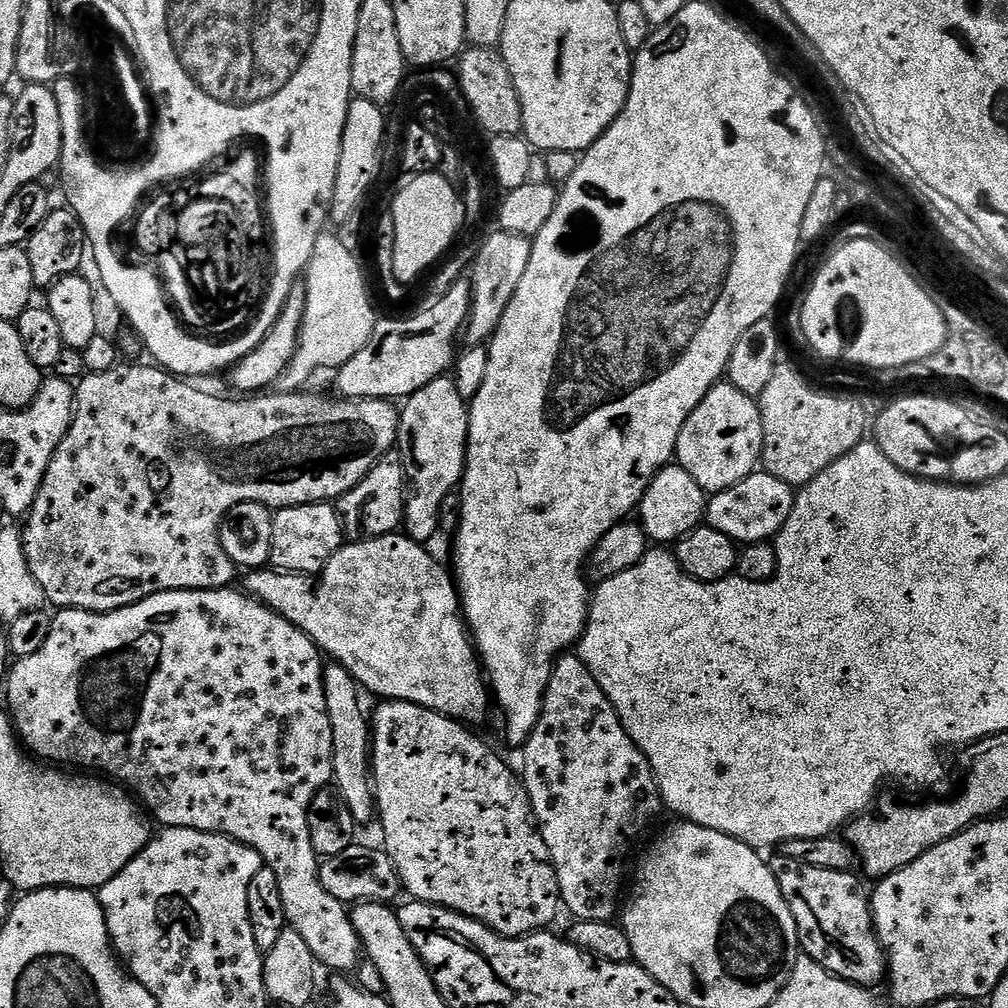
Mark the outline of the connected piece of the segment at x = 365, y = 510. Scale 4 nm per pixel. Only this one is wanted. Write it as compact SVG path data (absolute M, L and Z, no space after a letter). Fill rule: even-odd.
M396 458L379 460L362 478L362 482L358 482L358 486L354 486L338 501L340 524L344 527L345 537L349 541L359 542L393 535L403 525L405 499L406 477L403 463Z

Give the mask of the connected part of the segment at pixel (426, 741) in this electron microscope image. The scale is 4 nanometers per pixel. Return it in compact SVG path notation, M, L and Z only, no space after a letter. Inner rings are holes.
M384 700L376 708L376 713L371 713L370 716L370 772L374 777L374 804L378 809L378 820L380 816L380 824L384 827L384 844L382 844L383 851L388 853L388 857L394 862L396 872L400 876L400 882L405 893L409 892L413 901L421 904L436 904L440 908L448 908L451 912L460 912L463 916L469 916L472 920L477 920L479 924L484 924L486 927L491 928L493 932L499 934L499 936L527 936L530 932L539 932L547 929L548 924L555 918L559 912L562 912L562 905L560 903L560 891L558 890L558 878L556 877L556 871L552 865L552 861L548 859L548 851L544 845L544 839L540 833L540 826L536 823L536 815L532 812L532 803L528 797L528 791L525 790L521 777L516 776L508 769L508 764L500 756L495 756L492 753L492 748L488 744L483 744L478 737L475 736L475 731L469 730L461 721L452 720L449 716L443 716L440 712L435 712L429 708L423 708L417 704L411 704L405 700Z

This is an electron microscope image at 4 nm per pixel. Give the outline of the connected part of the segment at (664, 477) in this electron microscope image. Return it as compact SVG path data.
M673 462L652 479L638 509L638 523L648 535L649 541L660 546L675 545L706 520L706 493L686 470Z

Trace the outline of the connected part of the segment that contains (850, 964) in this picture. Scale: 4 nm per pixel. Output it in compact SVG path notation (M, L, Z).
M782 854L771 857L770 867L786 906L790 906L790 914L794 914L803 955L852 984L876 986L872 984L883 980L885 983L888 958L876 936L869 893L860 889L861 877L856 877L852 870L839 872L806 866Z

